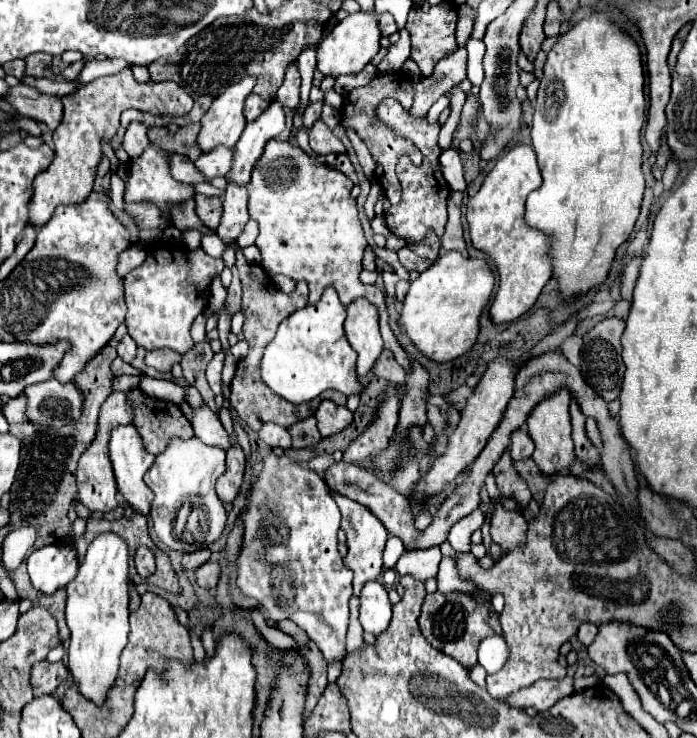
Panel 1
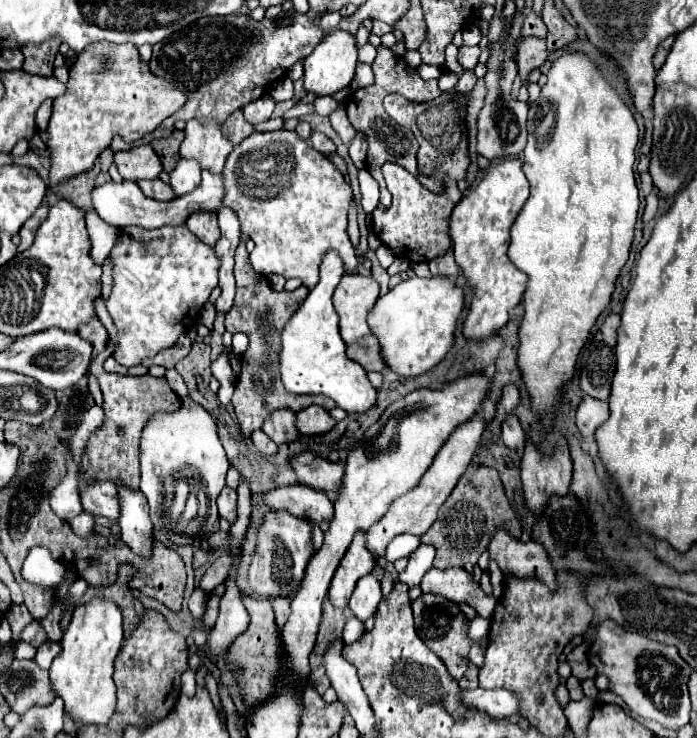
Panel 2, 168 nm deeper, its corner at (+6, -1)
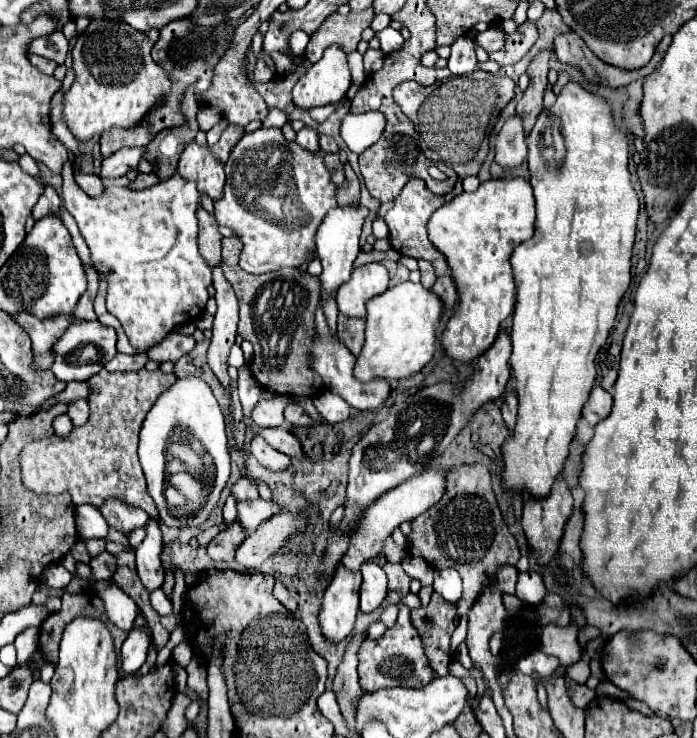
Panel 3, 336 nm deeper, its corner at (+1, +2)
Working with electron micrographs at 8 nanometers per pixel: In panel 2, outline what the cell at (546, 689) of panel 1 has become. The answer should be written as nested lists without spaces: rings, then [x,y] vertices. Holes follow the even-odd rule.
[[[463,690],[461,702],[465,706],[473,706],[495,720],[503,720],[503,716],[517,714],[517,698],[509,694],[509,690]]]

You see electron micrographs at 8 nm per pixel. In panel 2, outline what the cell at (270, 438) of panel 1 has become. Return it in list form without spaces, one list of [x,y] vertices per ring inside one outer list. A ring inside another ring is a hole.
[[[255,430],[253,436],[251,436],[251,440],[253,440],[255,448],[257,448],[261,454],[265,454],[265,456],[275,456],[277,444],[275,444],[263,430]]]

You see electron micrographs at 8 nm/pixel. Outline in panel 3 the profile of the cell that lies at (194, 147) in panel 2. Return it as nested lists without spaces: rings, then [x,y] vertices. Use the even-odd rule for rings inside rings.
[[[196,141],[188,143],[180,157],[178,173],[186,179],[198,181],[198,191],[210,195],[212,199],[222,197],[224,165],[220,159],[214,159],[208,145],[198,145]]]

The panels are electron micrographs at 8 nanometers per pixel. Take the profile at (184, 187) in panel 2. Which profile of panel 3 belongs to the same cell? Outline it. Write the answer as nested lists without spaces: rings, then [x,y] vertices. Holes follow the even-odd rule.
[[[66,159],[62,167],[64,177],[64,207],[76,219],[82,237],[92,253],[92,263],[96,271],[108,275],[108,295],[106,307],[108,311],[122,323],[130,345],[136,353],[146,353],[150,347],[158,345],[170,331],[180,325],[194,323],[206,309],[208,301],[208,287],[212,285],[212,269],[202,259],[198,251],[198,221],[196,209],[198,203],[198,189],[196,183],[190,179],[182,179],[178,173],[170,179],[144,189],[132,191],[128,187],[108,187],[102,197],[88,197],[74,181],[72,175],[72,161]]]

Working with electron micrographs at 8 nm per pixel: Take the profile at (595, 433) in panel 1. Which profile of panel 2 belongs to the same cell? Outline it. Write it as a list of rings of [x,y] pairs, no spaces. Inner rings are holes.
[[[585,396],[577,408],[577,428],[583,436],[593,436],[597,426],[601,426],[609,418],[607,402]]]

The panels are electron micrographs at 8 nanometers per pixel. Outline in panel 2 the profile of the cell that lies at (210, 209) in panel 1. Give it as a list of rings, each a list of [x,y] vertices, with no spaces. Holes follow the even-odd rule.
[[[195,212],[187,218],[189,230],[207,246],[215,246],[219,240],[219,226],[215,212]]]

